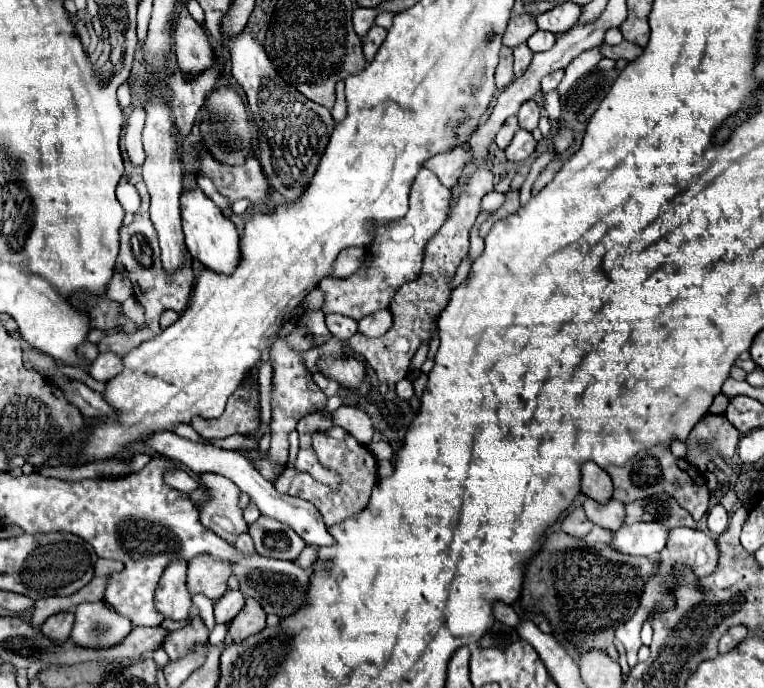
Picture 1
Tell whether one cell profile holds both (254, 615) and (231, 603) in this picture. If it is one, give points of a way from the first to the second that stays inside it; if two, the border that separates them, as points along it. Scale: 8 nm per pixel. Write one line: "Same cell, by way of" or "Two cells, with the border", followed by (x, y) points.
Two cells, with the border (228, 625), (238, 615), (238, 612), (241, 611), (241, 609), (243, 609), (243, 605), (245, 604), (246, 598)

